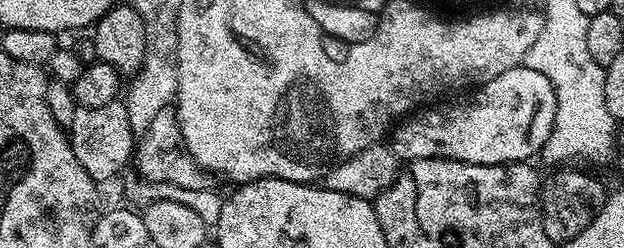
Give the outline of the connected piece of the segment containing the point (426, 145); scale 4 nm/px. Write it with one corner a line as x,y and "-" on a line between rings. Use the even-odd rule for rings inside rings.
520,65
501,73
501,77
493,77
486,83
478,84
471,93
468,99
463,99
460,103
435,107
432,111
423,109
404,118
389,135
389,146
394,155
401,161
456,159
473,165
506,165
531,161
540,154
549,141
555,120
555,94
545,73
537,73
537,69

